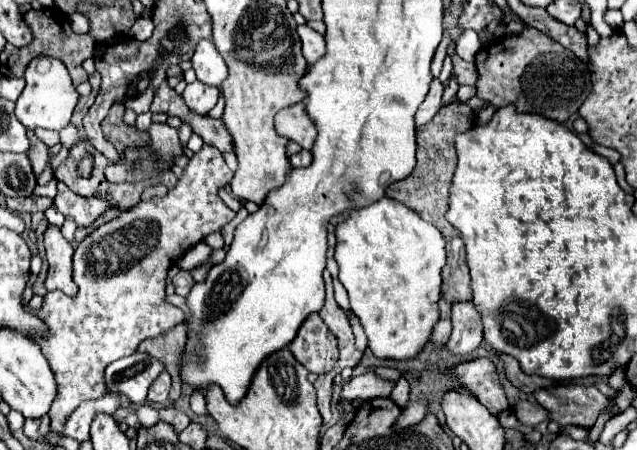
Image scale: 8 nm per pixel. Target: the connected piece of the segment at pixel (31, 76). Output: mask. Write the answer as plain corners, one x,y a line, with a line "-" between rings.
38,55
36,59
32,59
32,63
26,67
26,87
22,91
22,95
16,101
16,117
18,121
26,127
26,129
52,129
52,131
60,131
70,123
72,111
80,99
78,91
72,85
72,79
68,75
66,65
56,59
56,57
48,57
48,55

